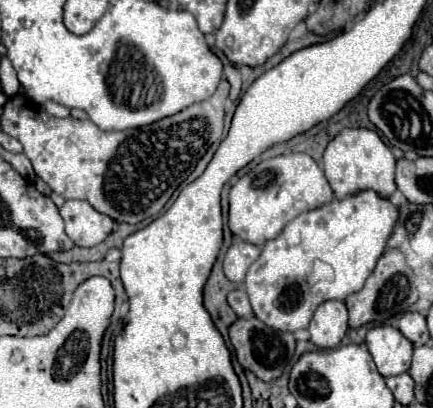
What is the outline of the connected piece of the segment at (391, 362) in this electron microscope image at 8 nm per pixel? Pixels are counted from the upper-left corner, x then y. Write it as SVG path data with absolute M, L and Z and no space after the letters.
M377 326L367 332L369 348L381 376L397 376L409 370L413 344L393 326Z

